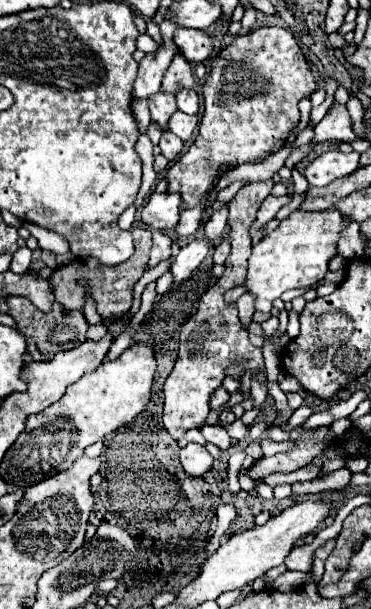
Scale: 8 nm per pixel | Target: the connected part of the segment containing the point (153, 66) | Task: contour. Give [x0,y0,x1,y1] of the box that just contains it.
[134,20,180,98]

